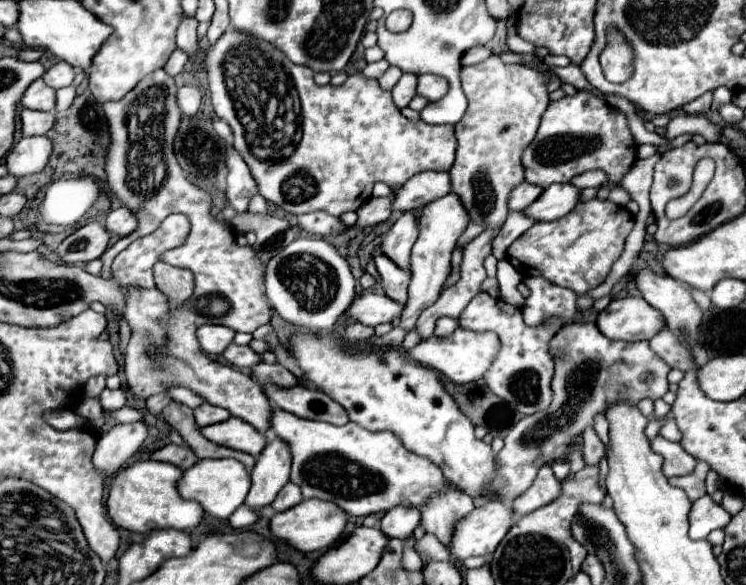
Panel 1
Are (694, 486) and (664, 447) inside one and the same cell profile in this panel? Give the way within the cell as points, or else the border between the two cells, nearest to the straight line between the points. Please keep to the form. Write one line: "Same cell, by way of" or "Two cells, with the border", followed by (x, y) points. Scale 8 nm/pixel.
Two cells, with the border (669, 477), (690, 474), (695, 469), (696, 459)

